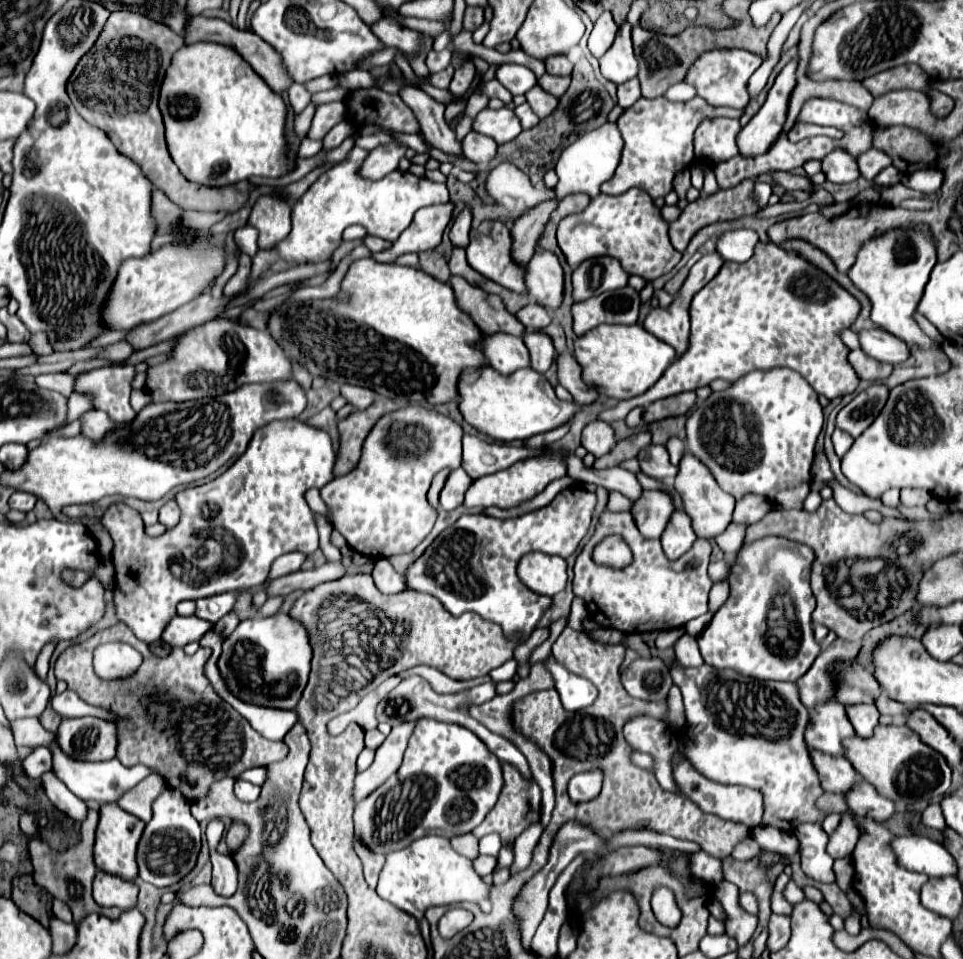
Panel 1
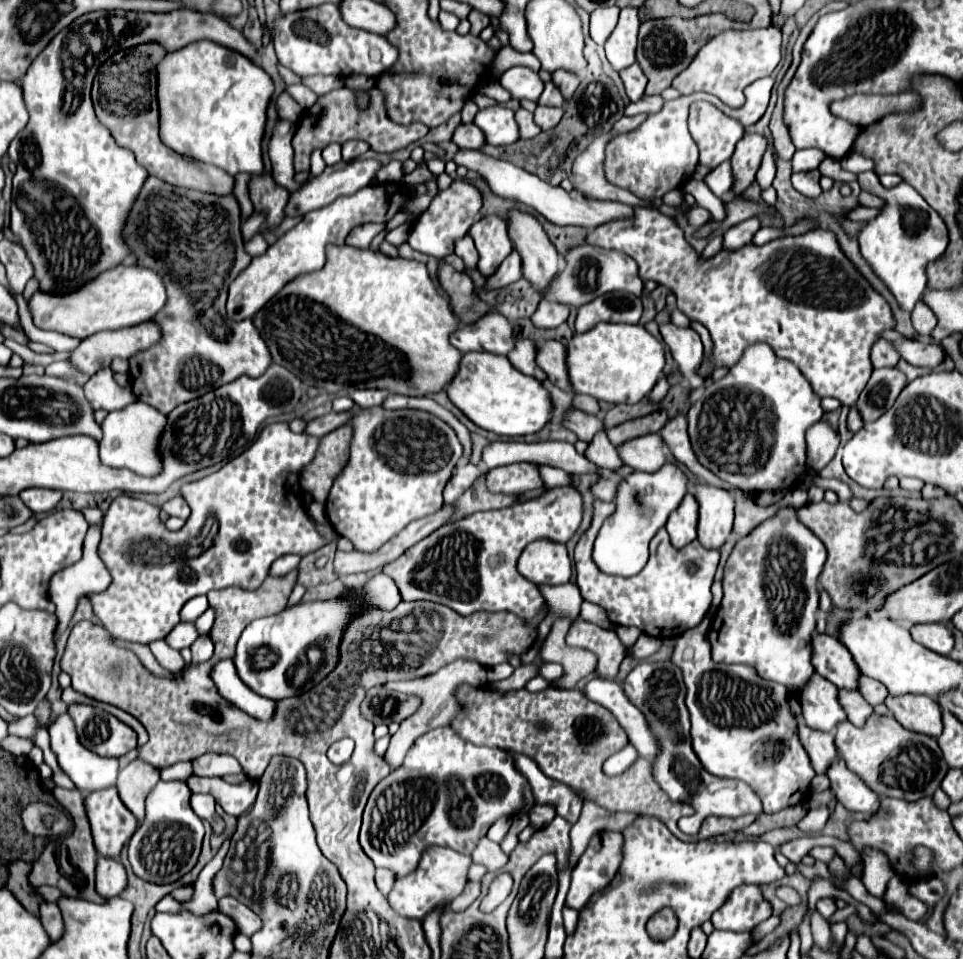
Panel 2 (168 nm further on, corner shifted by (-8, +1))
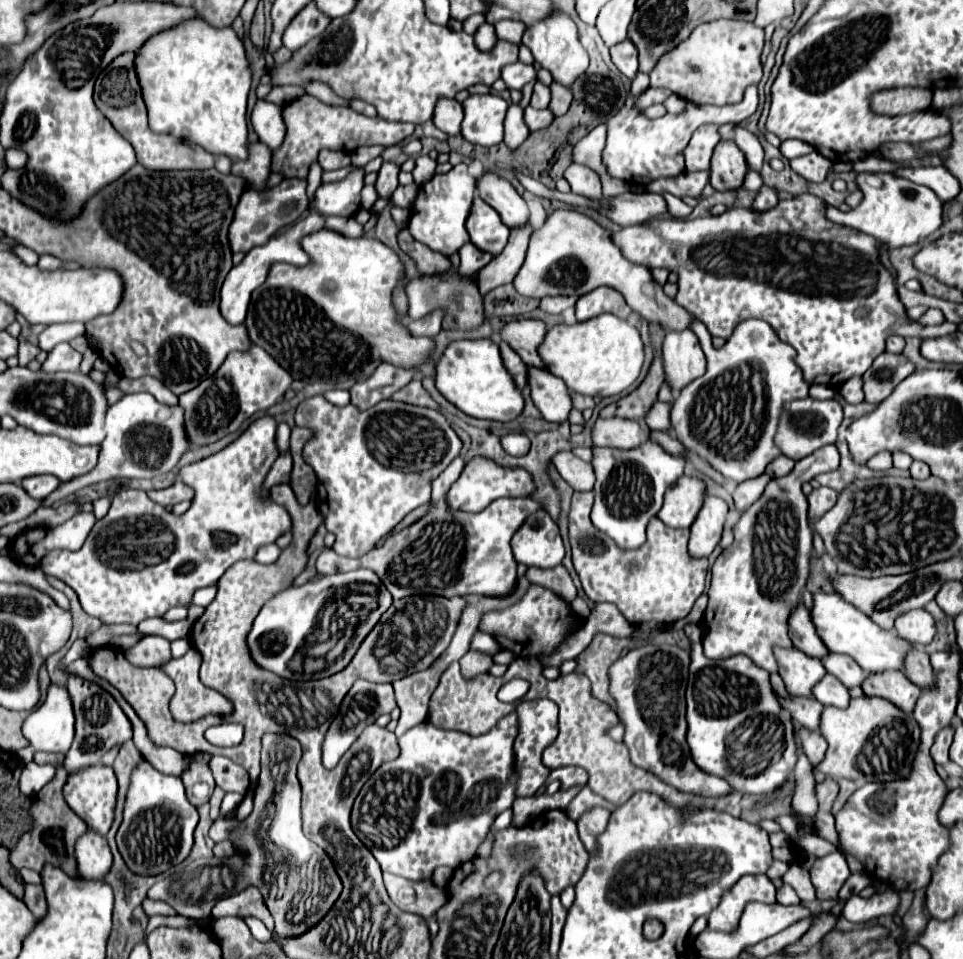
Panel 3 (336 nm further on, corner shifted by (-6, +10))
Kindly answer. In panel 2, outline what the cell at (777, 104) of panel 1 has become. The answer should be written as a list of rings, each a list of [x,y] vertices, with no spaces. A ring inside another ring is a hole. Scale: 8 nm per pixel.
[[[743,135],[743,139],[737,143],[729,159],[731,171],[735,171],[735,181],[737,181],[737,185],[731,189],[733,195],[743,193],[755,181],[755,173],[759,169],[765,149],[767,141],[761,135]]]

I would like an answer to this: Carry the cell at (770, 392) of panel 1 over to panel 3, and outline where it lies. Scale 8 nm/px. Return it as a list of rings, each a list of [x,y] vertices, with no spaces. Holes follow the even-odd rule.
[[[761,320],[741,322],[741,326],[737,326],[733,336],[719,350],[715,350],[713,344],[707,340],[707,330],[703,324],[701,326],[697,324],[691,330],[699,336],[703,352],[707,356],[707,372],[701,378],[693,380],[689,386],[685,386],[679,398],[675,400],[671,410],[673,430],[679,442],[687,450],[701,456],[705,462],[709,462],[709,466],[713,466],[725,478],[743,482],[761,476],[767,470],[767,466],[777,456],[781,456],[781,450],[775,444],[775,434],[781,414],[787,410],[787,406],[793,400],[809,396],[809,384],[803,380],[803,374],[795,364],[795,350],[785,342],[781,342],[773,332],[773,328]]]

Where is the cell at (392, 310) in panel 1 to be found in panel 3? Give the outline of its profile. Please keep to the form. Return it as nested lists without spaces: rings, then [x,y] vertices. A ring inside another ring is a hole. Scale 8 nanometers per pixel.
[[[319,230],[307,234],[301,246],[309,252],[313,262],[309,266],[275,264],[269,278],[259,286],[249,304],[245,326],[255,346],[271,354],[295,380],[311,382],[345,382],[351,378],[369,378],[379,364],[389,362],[399,368],[419,370],[425,362],[433,360],[435,340],[413,336],[401,320],[393,304],[393,292],[405,280],[405,262],[377,238],[347,238],[333,230]]]

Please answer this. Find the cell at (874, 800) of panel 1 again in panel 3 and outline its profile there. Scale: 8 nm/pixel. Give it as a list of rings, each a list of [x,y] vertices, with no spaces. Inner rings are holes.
[[[799,730],[799,736],[801,736],[805,754],[809,756],[811,764],[813,764],[813,766],[819,766],[821,760],[825,760],[825,750],[827,750],[827,742],[825,742],[825,738],[821,736],[821,732],[809,734],[809,730]]]

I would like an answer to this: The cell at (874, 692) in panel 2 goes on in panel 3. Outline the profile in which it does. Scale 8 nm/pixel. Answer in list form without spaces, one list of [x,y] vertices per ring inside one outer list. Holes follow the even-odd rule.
[[[829,654],[829,658],[821,660],[825,670],[833,676],[837,676],[847,688],[855,688],[855,686],[863,686],[863,682],[869,678],[869,674],[857,666],[857,662],[853,662],[851,658],[845,658],[843,654]]]

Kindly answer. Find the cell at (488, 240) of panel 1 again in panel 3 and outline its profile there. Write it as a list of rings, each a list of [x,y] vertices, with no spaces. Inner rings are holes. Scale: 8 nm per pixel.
[[[479,196],[475,198],[467,218],[467,232],[471,242],[491,256],[501,254],[509,238],[509,228],[501,222],[499,214],[489,204],[481,202]]]

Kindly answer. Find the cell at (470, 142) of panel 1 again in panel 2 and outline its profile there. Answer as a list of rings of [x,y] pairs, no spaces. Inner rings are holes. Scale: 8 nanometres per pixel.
[[[459,123],[451,139],[459,149],[479,149],[485,145],[483,131],[475,123]]]

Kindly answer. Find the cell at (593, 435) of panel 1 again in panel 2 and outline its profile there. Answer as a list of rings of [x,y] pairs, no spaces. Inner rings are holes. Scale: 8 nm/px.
[[[569,407],[569,409],[567,409],[567,413],[565,413],[561,425],[563,425],[565,429],[573,431],[573,433],[575,433],[581,441],[585,441],[585,443],[589,443],[589,441],[593,439],[593,435],[603,429],[603,423],[601,423],[599,417],[587,415],[587,413],[583,413],[583,411],[575,409],[575,407]]]

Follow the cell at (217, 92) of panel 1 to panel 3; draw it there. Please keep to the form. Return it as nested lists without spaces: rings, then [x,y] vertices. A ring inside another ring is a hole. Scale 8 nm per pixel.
[[[197,18],[177,30],[157,34],[141,46],[137,74],[153,132],[199,144],[213,156],[247,160],[247,96],[253,68],[233,28],[213,28]]]

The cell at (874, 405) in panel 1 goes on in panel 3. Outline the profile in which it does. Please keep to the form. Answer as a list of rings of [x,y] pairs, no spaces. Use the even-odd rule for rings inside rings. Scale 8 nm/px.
[[[883,352],[873,366],[863,374],[863,392],[865,402],[879,404],[883,402],[893,388],[915,372],[915,366],[901,354]]]

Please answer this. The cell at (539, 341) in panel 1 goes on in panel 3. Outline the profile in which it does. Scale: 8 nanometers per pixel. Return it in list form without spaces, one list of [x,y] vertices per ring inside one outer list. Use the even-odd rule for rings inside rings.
[[[501,342],[499,348],[501,348],[501,356],[503,356],[503,362],[505,362],[505,368],[509,370],[509,374],[513,374],[515,382],[521,388],[525,388],[527,386],[527,376],[529,376],[529,366],[521,360],[521,356],[513,348],[509,348],[507,342]]]

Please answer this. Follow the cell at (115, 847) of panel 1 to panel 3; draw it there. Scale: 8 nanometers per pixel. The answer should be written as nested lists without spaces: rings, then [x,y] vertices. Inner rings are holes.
[[[97,764],[79,770],[77,774],[69,774],[69,782],[65,784],[65,800],[71,806],[71,810],[87,822],[91,830],[95,830],[101,836],[107,836],[115,818],[115,804],[117,804],[117,778],[113,774],[113,768]]]

